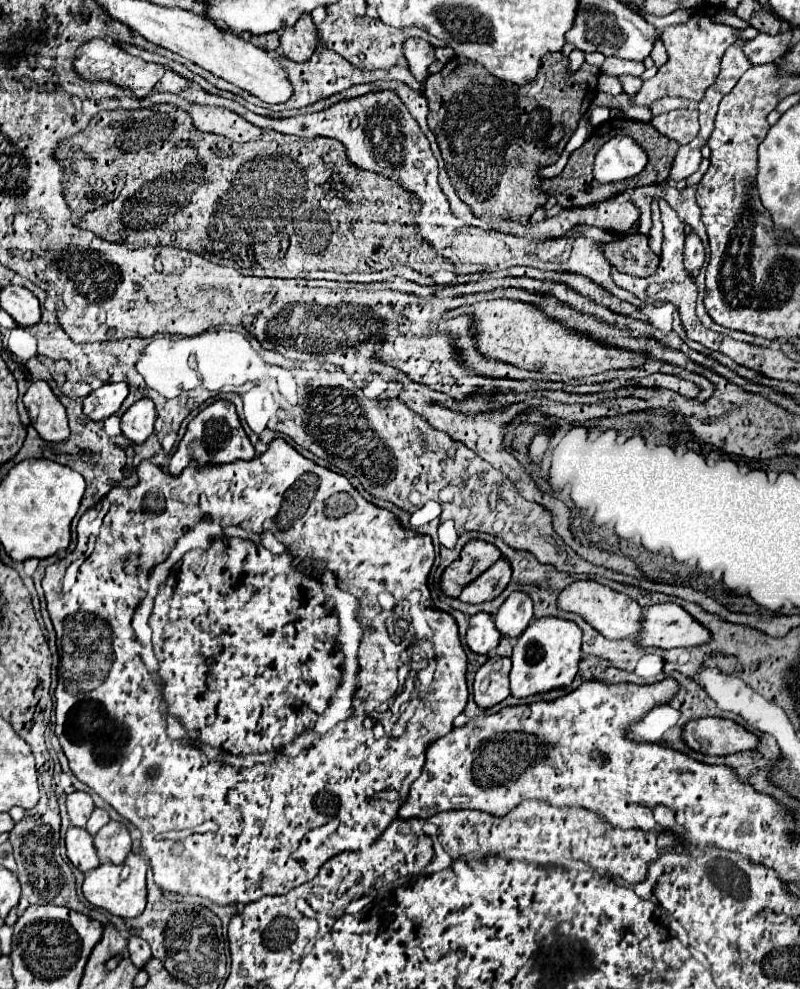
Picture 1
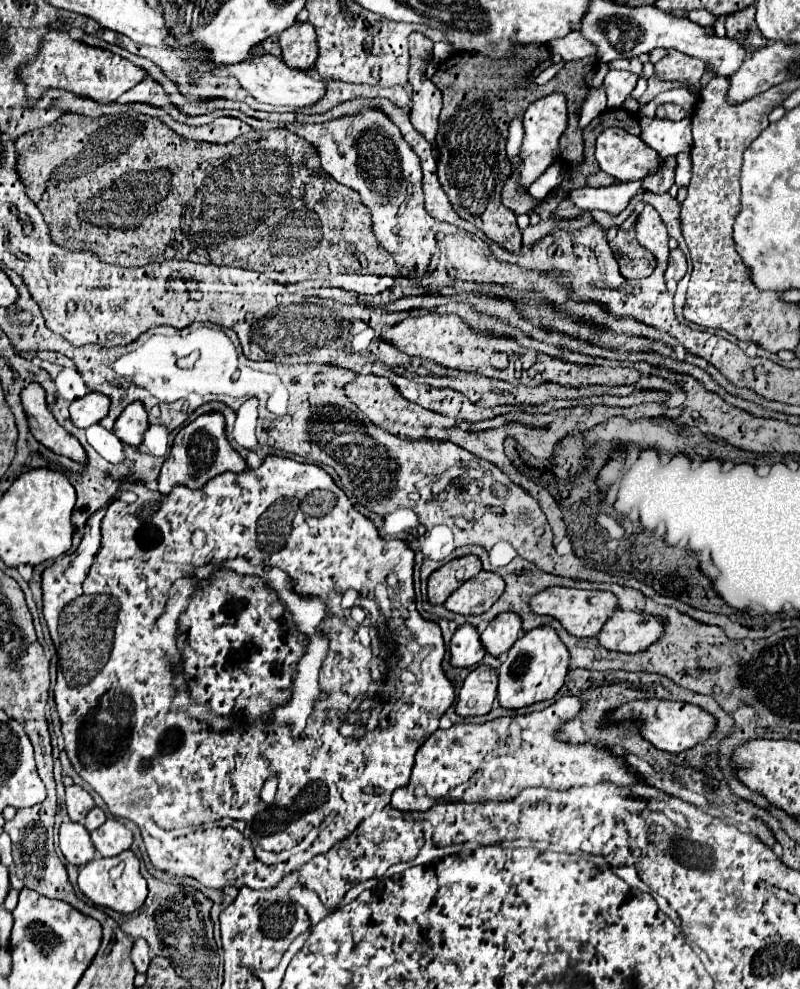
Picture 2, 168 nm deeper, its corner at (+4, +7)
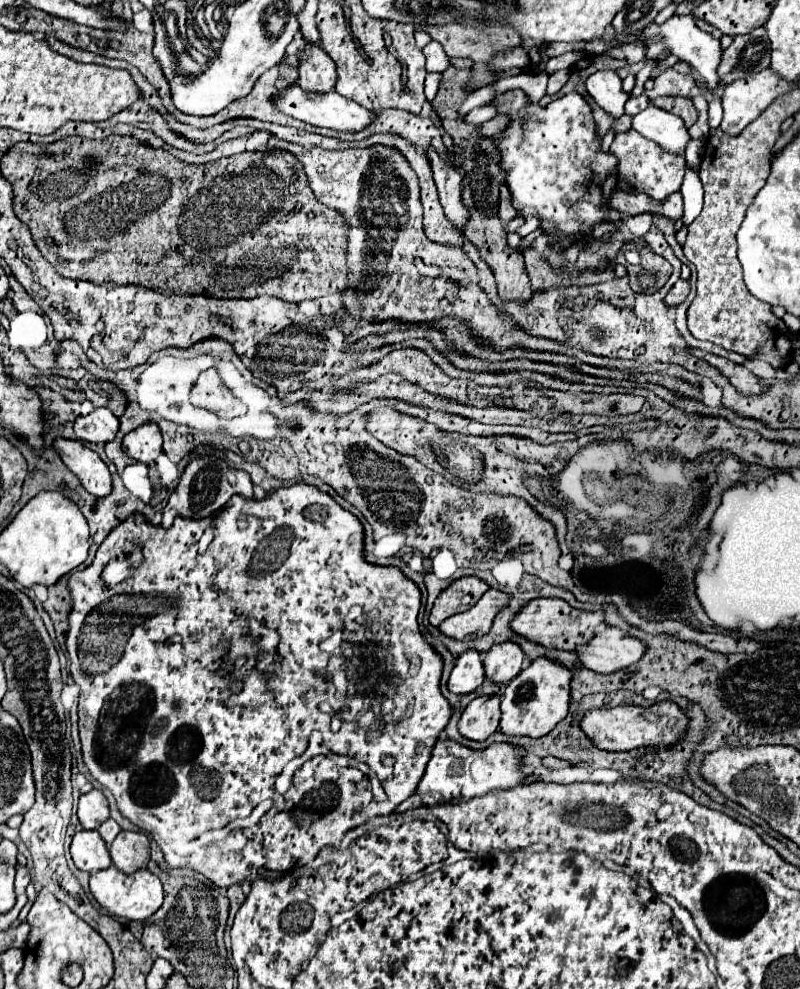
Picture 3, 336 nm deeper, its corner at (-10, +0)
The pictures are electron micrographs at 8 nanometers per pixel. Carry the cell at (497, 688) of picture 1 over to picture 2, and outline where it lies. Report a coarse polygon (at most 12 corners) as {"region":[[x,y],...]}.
{"region":[[474,668],[456,698],[462,718],[484,716],[496,698],[496,674]]}

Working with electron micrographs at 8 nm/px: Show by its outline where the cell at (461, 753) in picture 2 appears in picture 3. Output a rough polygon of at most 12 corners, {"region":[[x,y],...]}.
{"region":[[438,741],[396,811],[468,801],[528,781],[512,743]]}

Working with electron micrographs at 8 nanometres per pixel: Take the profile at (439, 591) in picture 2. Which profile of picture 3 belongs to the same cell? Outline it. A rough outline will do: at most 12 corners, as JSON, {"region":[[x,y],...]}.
{"region":[[474,575],[452,581],[434,601],[430,623],[470,609],[490,589]]}

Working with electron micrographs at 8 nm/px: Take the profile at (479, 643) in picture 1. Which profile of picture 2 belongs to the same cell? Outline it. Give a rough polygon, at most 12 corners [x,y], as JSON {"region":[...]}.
{"region":[[460,626],[450,640],[454,668],[484,658],[474,626]]}

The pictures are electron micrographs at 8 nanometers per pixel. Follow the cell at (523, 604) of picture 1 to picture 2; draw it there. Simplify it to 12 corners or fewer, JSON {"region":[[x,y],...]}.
{"region":[[504,612],[480,634],[486,654],[498,658],[520,636],[520,616]]}

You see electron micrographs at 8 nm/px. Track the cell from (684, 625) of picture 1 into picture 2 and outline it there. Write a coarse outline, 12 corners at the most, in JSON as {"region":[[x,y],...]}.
{"region":[[616,610],[596,636],[622,654],[660,638],[656,618]]}

